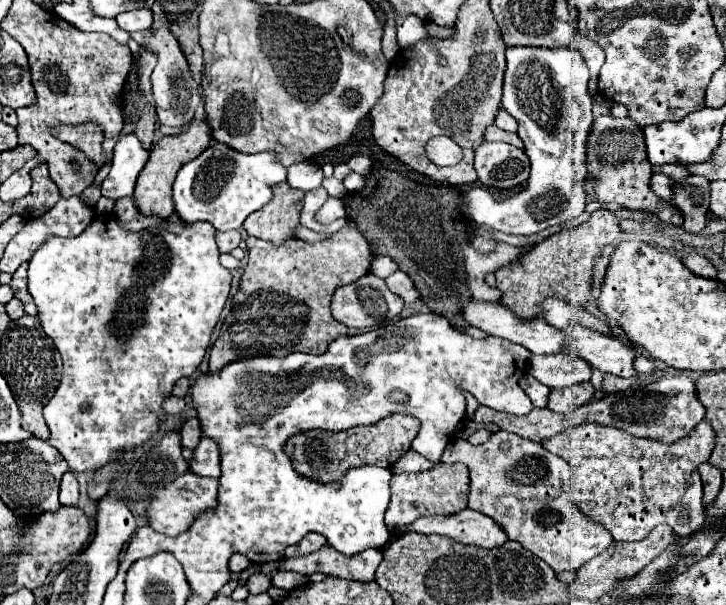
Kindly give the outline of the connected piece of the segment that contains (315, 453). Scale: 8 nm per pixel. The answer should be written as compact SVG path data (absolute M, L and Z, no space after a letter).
M388 415L380 423L372 423L366 427L352 427L348 431L330 433L330 431L308 431L306 435L292 437L284 451L292 459L294 469L312 479L320 481L336 481L340 479L350 467L362 467L362 465L380 465L380 467L392 467L406 451L410 451L410 443L414 435L420 429L420 421L416 417L406 415Z

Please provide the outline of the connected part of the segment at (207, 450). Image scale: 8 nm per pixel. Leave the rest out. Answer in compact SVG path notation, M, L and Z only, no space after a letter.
M204 437L200 441L200 445L194 451L194 459L190 459L190 471L196 475L202 475L202 477L214 477L214 479L220 477L220 451L212 439Z

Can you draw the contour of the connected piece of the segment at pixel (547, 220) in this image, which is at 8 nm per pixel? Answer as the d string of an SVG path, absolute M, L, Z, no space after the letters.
M506 47L508 67L504 73L502 107L518 121L518 137L526 145L526 155L532 161L528 187L508 201L494 201L484 187L472 187L462 197L462 211L468 219L512 235L536 235L552 225L576 219L586 205L586 137L592 127L592 97L588 93L588 67L576 47Z

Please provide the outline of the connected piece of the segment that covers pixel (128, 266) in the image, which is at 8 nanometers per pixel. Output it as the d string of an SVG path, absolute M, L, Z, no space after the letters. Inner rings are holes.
M98 215L98 217L94 217L94 221L88 225L88 229L82 235L72 237L72 239L52 237L30 259L28 293L32 295L32 299L38 307L38 319L40 319L44 333L54 341L54 345L60 351L62 361L64 361L60 385L58 385L54 397L50 399L50 403L44 407L44 419L46 419L46 425L50 429L48 443L58 449L58 453L68 461L70 469L74 469L74 471L96 471L102 465L106 465L108 461L118 459L118 455L132 451L140 443L146 443L158 431L162 419L166 417L166 413L162 411L162 401L170 395L174 383L180 377L192 377L196 373L196 369L198 369L198 365L200 365L200 361L202 361L202 357L210 345L212 329L220 319L220 313L222 313L224 303L226 303L228 293L230 293L230 281L232 281L230 271L224 269L218 261L220 251L216 247L214 233L216 233L216 229L210 223L192 223L192 225L162 223L162 227L130 233L130 231L120 227L120 223L114 215ZM82 405L88 405L90 411L84 413L80 409Z

